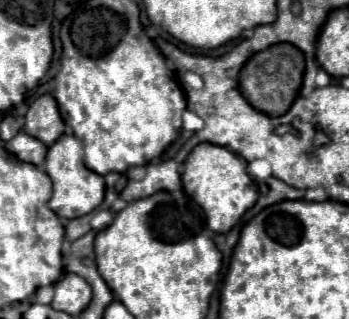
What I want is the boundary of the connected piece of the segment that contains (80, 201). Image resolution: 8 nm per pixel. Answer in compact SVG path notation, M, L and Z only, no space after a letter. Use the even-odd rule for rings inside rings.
M62 135L62 139L58 139L54 145L48 147L44 169L54 183L54 195L52 195L48 205L58 217L76 219L76 217L82 217L82 215L94 211L102 203L102 199L104 199L104 177L90 171L84 165L82 141L76 139L74 135Z

